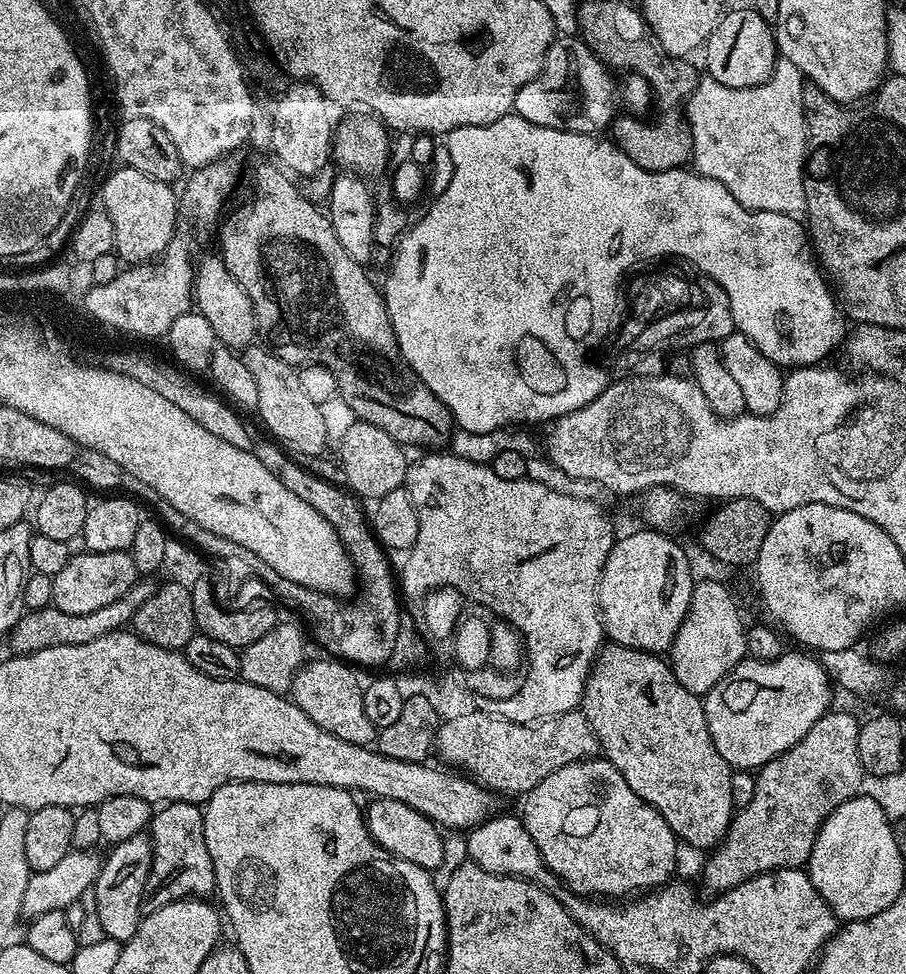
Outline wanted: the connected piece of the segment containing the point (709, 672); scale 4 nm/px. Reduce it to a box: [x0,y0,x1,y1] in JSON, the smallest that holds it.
[670,580,747,698]

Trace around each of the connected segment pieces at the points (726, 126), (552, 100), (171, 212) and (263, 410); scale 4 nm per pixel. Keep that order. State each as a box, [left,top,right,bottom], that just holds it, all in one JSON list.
[[686,58,808,213],[515,36,620,133],[100,167,178,265],[242,347,330,457]]

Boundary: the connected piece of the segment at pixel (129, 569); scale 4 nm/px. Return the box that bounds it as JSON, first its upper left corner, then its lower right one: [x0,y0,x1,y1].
[51,551,138,614]

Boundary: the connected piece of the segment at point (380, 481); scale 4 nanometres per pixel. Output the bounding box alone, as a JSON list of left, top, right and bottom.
[338,420,410,502]

